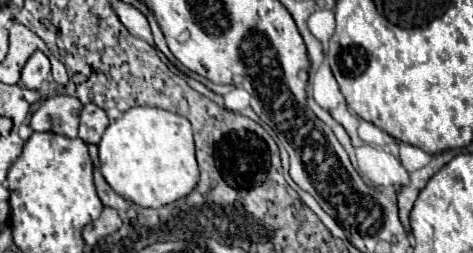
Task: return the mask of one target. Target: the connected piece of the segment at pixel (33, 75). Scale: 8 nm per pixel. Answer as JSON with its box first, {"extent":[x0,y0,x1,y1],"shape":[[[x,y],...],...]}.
{"extent":[19,52,51,90],"shape":[[[35,52],[23,66],[19,84],[25,88],[31,88],[31,90],[39,90],[43,86],[43,82],[49,78],[49,74],[51,74],[49,58],[43,52]]]}

